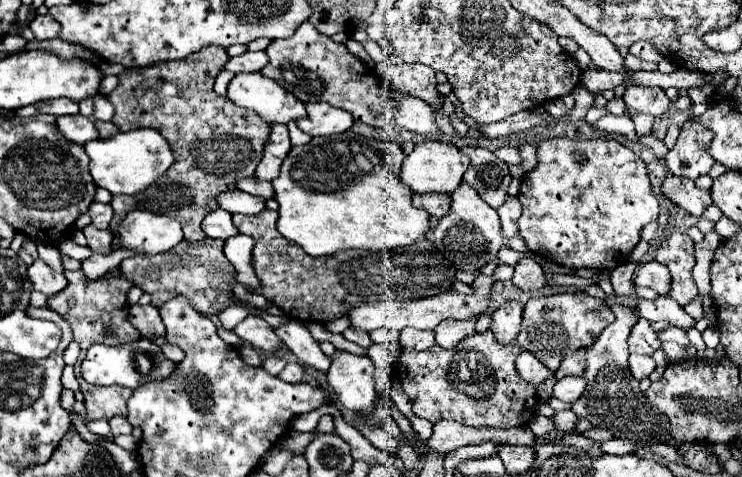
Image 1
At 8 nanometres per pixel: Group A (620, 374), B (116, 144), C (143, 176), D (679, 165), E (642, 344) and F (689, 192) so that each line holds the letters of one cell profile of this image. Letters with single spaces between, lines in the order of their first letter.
A
B C
D
E
F

